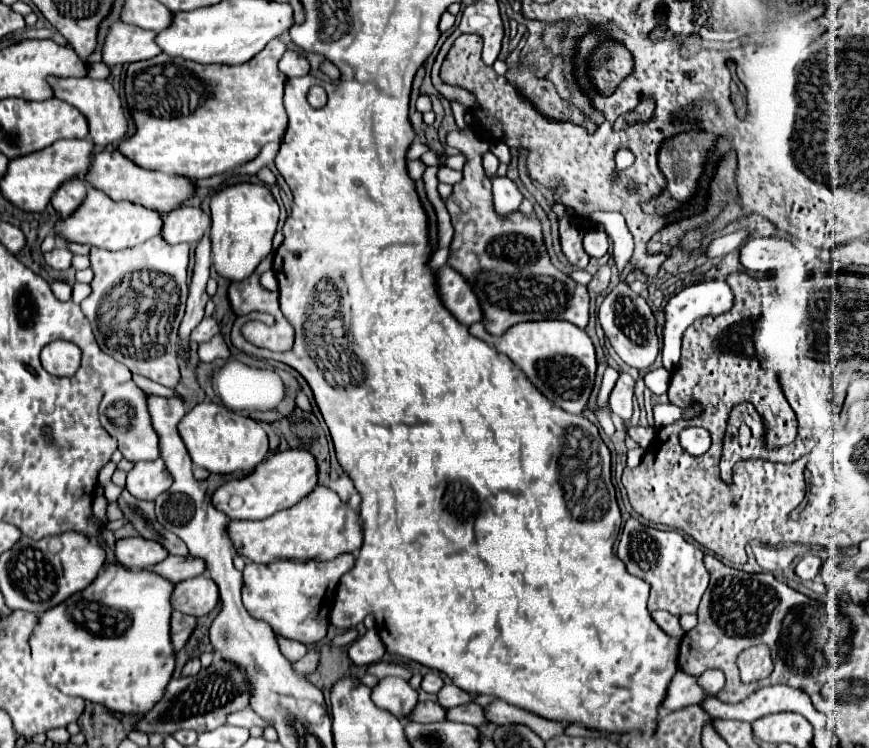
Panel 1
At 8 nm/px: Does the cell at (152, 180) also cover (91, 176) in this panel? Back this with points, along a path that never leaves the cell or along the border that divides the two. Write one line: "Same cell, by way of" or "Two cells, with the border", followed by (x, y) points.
Same cell, by way of (121, 186)

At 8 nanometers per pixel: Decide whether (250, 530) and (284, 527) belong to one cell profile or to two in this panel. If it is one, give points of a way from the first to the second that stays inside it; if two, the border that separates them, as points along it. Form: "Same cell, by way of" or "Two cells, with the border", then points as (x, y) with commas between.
Same cell, by way of (269, 537)

